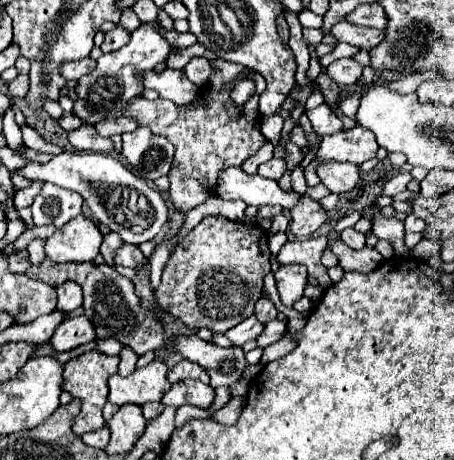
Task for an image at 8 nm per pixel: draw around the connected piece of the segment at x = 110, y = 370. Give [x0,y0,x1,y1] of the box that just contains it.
[63,351,119,437]

